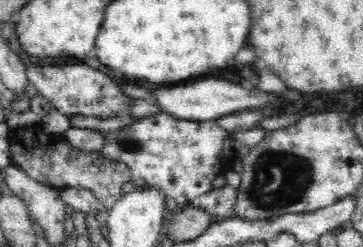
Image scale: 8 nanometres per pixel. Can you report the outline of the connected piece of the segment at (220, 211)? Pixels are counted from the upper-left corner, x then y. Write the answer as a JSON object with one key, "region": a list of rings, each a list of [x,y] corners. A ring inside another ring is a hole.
{"region":[[[226,184],[221,188],[211,188],[208,192],[199,196],[196,206],[211,217],[212,224],[230,219],[233,216],[235,203],[236,190]]]}

